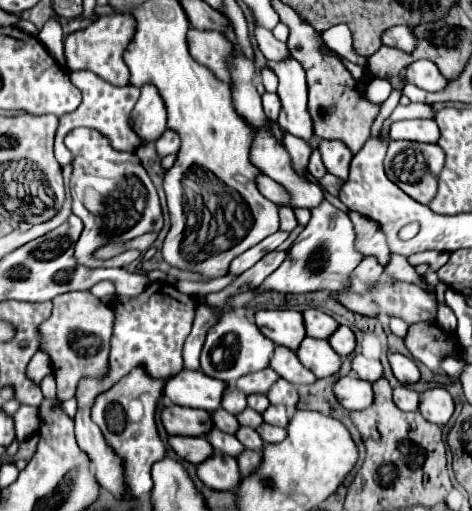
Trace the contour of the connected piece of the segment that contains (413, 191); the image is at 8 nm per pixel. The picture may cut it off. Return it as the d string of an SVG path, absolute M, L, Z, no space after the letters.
M391 141L385 157L385 173L387 177L399 185L403 193L415 197L415 201L427 205L437 193L437 177L443 169L445 153L439 145L413 143L413 141Z

